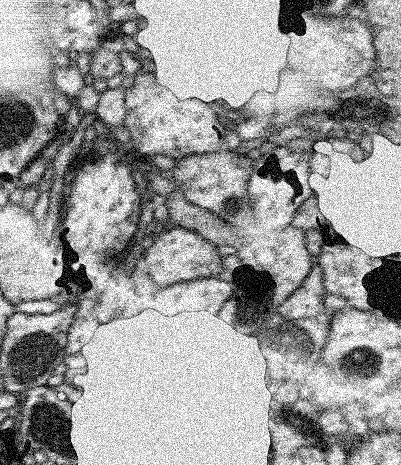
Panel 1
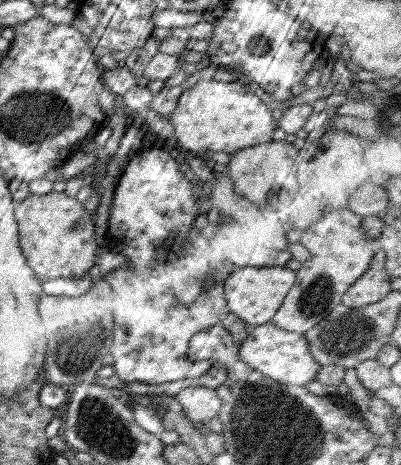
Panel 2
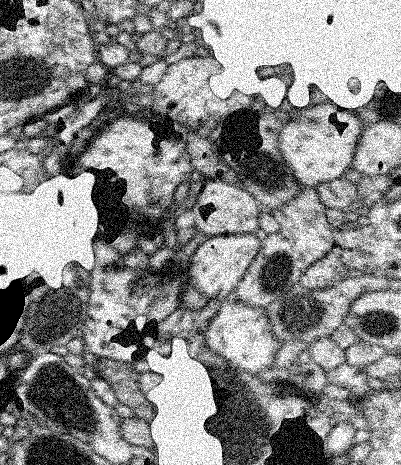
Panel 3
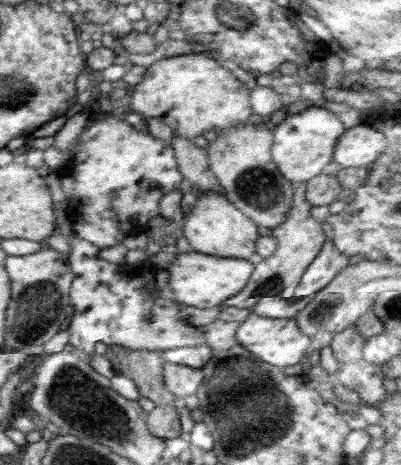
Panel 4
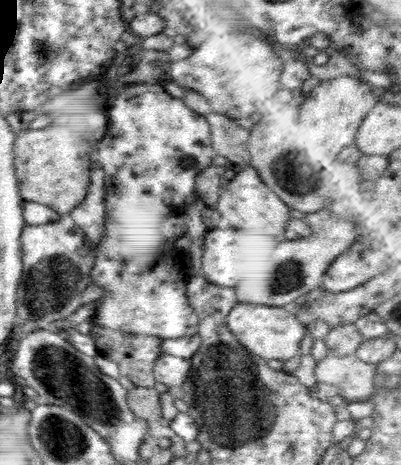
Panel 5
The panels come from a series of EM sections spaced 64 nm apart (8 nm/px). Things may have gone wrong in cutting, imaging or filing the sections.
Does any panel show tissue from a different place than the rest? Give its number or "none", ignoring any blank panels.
none

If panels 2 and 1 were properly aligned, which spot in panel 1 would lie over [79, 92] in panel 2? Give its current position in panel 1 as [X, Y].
[38, 96]

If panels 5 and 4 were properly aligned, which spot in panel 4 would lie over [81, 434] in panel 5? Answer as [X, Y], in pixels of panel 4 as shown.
[103, 462]

